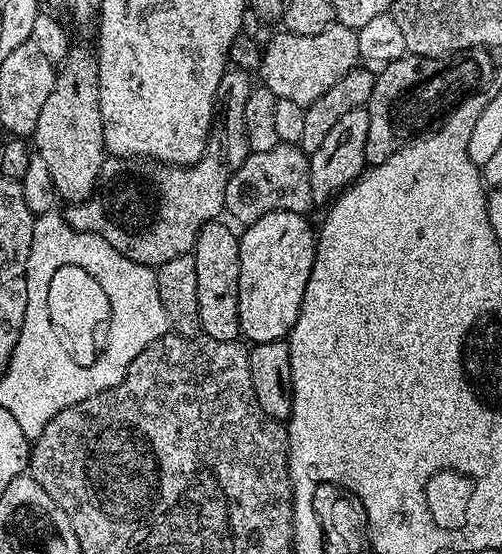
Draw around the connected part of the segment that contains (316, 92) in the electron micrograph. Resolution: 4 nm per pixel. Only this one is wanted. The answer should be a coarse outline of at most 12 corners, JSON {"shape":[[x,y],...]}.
{"shape":[[285,29],[261,48],[261,86],[307,108],[359,66],[358,33]]}

